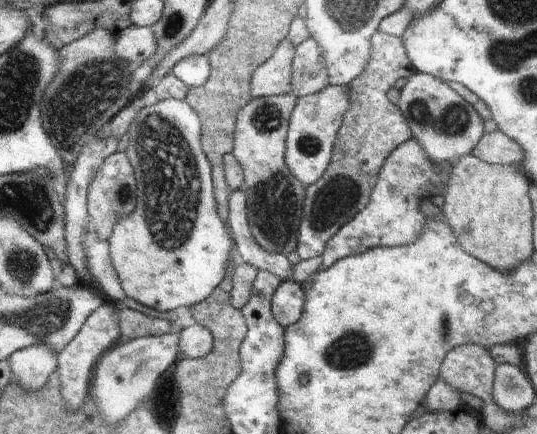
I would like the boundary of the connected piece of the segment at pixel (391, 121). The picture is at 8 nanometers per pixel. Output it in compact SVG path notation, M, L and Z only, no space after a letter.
M378 30L371 39L367 68L347 85L349 108L337 133L331 162L319 180L305 187L304 218L299 224L295 250L300 260L322 256L327 241L369 204L374 176L387 157L401 143L414 138L402 112L391 103L387 92L395 86L396 80L407 79L415 73L403 41Z

